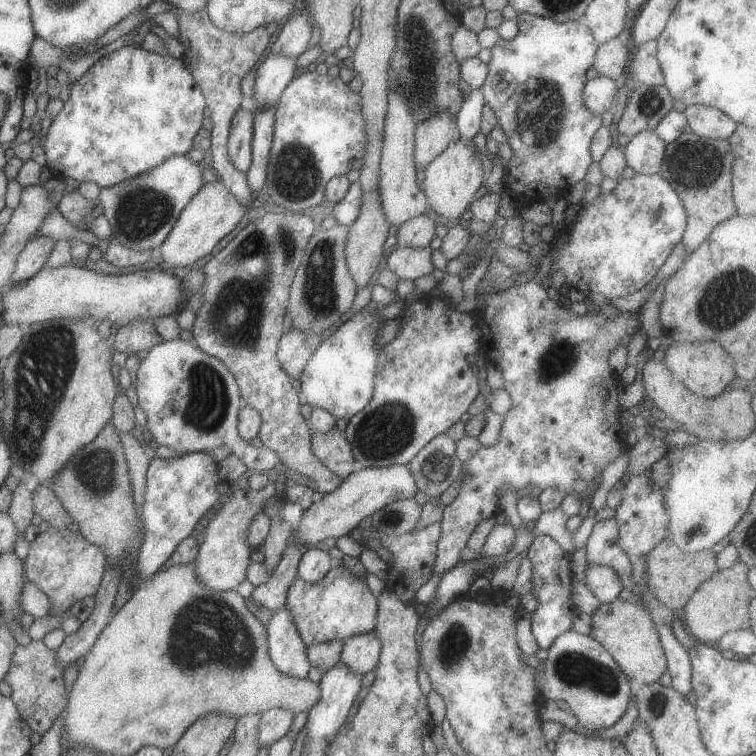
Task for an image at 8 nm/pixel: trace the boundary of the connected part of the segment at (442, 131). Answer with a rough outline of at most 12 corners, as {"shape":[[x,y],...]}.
{"shape":[[447,111],[415,129],[413,160],[427,168],[460,138]]}

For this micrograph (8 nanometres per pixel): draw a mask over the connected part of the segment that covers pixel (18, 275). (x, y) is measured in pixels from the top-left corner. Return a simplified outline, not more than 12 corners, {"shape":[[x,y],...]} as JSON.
{"shape":[[29,241],[17,257],[8,286],[41,272],[56,241]]}

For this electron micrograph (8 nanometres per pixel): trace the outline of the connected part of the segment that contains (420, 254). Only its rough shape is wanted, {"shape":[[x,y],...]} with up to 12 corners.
{"shape":[[399,247],[387,268],[400,279],[432,278],[430,247]]}

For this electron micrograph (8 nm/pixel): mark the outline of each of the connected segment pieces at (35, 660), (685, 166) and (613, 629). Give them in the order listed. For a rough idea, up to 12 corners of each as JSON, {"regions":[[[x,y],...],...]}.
{"regions":[[[43,641],[16,646],[4,681],[40,736],[65,710],[65,667]],[[690,130],[661,174],[680,196],[689,254],[738,215],[727,139]],[[620,597],[591,615],[590,637],[632,685],[667,672],[652,616]]]}

